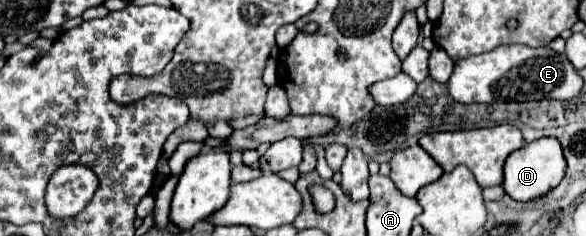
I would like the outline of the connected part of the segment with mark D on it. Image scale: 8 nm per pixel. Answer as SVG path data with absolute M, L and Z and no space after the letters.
M539 138L509 154L509 158L505 160L503 188L513 200L527 202L527 200L545 196L549 190L559 186L559 182L563 180L565 168L567 168L567 164L565 164L559 140L557 138Z

